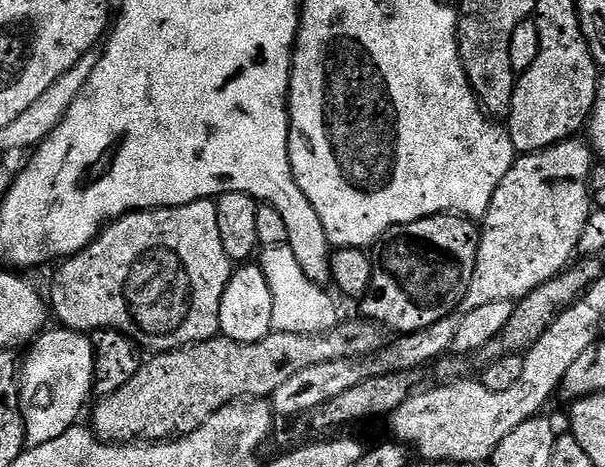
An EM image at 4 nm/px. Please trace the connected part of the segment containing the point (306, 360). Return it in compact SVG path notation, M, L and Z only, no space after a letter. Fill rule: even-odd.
M363 317L352 319L349 323L344 321L337 322L334 329L323 331L320 335L303 335L302 333L286 333L285 331L273 330L272 334L267 335L262 341L254 341L253 343L239 343L233 339L217 337L207 339L204 343L193 343L190 347L179 347L176 351L166 351L156 353L151 356L152 360L145 362L138 369L138 373L134 373L134 377L130 377L130 381L126 381L126 385L122 385L122 389L118 389L112 395L105 395L99 400L100 404L96 407L96 412L93 413L92 419L95 430L110 441L167 441L169 439L179 439L181 435L189 435L194 433L194 429L198 429L206 422L211 415L218 413L218 409L222 409L227 403L243 401L249 397L272 397L276 390L281 388L290 377L297 376L304 369L309 369L314 365L322 365L323 362L338 361L339 359L358 359L366 355L372 355L380 347L385 346L386 338L382 332L381 324L376 321L369 321Z

